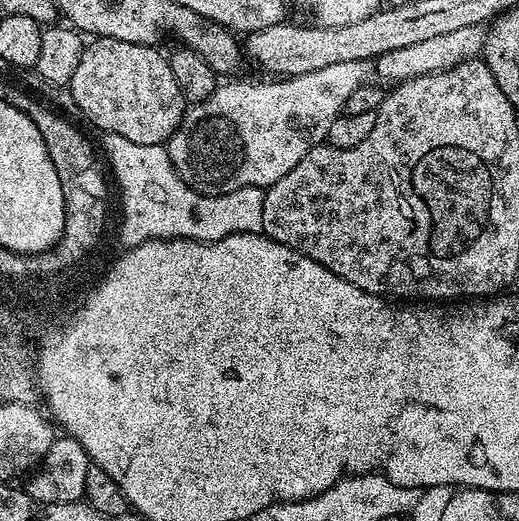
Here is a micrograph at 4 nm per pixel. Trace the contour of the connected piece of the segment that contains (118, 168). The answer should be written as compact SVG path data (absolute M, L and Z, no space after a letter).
M103 133L101 139L102 156L105 161L107 156L110 176L113 181L115 176L123 200L123 222L119 225L123 247L146 241L169 241L172 237L214 243L234 233L263 233L264 190L245 187L220 197L201 195L181 179L163 145L132 143L125 135L112 133Z

